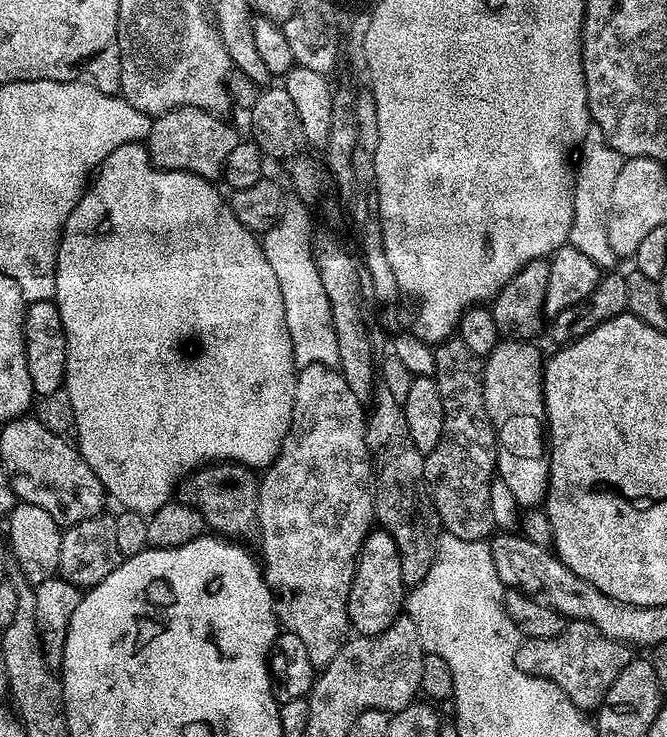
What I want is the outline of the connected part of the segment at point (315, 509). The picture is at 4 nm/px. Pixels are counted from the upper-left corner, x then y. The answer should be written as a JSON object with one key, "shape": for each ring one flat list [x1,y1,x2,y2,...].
{"shape":[[321,364,314,366,306,366,299,369,296,374,296,389,294,390,294,410,290,418,290,430,286,434,286,438,282,442,280,452,276,456,273,464,269,464,266,471,259,477,260,493,258,494,258,537,260,536,260,548,264,551,262,555,262,567,264,570,264,577,266,582,272,588,272,591,277,599,276,610,278,613,278,620,287,631,298,634,298,638,302,638,302,643,306,645,306,651,310,653,310,662,318,670,323,670,330,662,334,662,334,658,338,654,338,650,342,650,342,646,350,638,350,625,348,623,348,599,350,598,350,586,354,582,354,570,356,569,356,559,362,548,362,542,368,536,369,532,373,531,374,521,376,519,376,502,374,499,374,461,372,455,368,453,368,443,366,442,366,430,368,425,366,423,366,408,365,405,358,398,354,398,353,392,350,391,350,386,346,386,346,378,342,378,342,374,336,368,327,368]]}

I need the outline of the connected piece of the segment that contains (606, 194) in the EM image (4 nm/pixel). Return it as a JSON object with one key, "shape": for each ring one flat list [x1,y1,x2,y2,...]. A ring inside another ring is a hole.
{"shape":[[588,138,583,141,584,149,581,152,579,149,578,163,574,168,574,187,572,189,574,214,572,215,568,243,578,250,582,250,582,254,586,254,586,258,590,258,590,262,597,264,601,270,608,270,615,265,612,263,617,263,618,260,614,250,610,248,610,234,606,234,608,215,610,214,610,198,614,191,614,181,622,171,625,157,620,156,618,150,605,144,603,139,592,139]]}

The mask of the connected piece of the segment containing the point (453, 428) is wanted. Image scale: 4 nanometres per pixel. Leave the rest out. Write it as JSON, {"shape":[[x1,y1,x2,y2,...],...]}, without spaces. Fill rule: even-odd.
{"shape":[[458,338,443,340,435,345,436,369,434,379,438,386,438,394,442,398,444,421,442,422,442,438,438,438,438,446,424,458,424,482,428,495,432,497,432,505,440,515,443,531,450,536,463,540,487,541,493,535,490,508,490,484,497,475,496,446,498,432,486,410,484,401,484,360,473,354]]}

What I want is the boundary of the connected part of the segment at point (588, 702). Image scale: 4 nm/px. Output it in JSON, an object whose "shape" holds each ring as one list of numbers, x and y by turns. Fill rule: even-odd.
{"shape":[[574,620,565,623,562,634,554,634,554,638,521,639,516,665,526,674,554,682,581,710,595,710,606,698,606,690,614,686,614,678,632,659,634,652,629,645,606,638,594,626]]}

